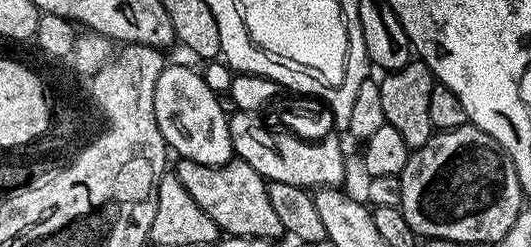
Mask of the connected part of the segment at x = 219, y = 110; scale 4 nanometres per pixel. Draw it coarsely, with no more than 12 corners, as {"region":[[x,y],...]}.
{"region":[[166,65],[155,84],[165,145],[204,166],[234,157],[204,77]]}

